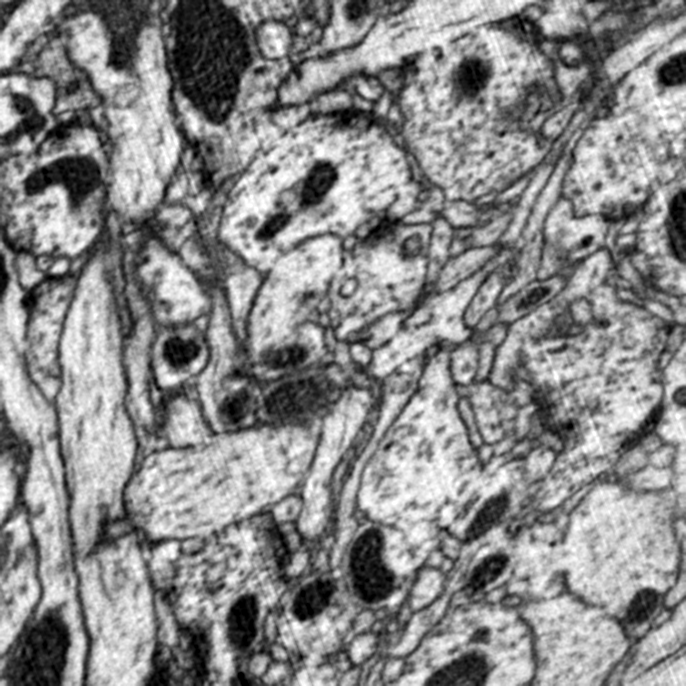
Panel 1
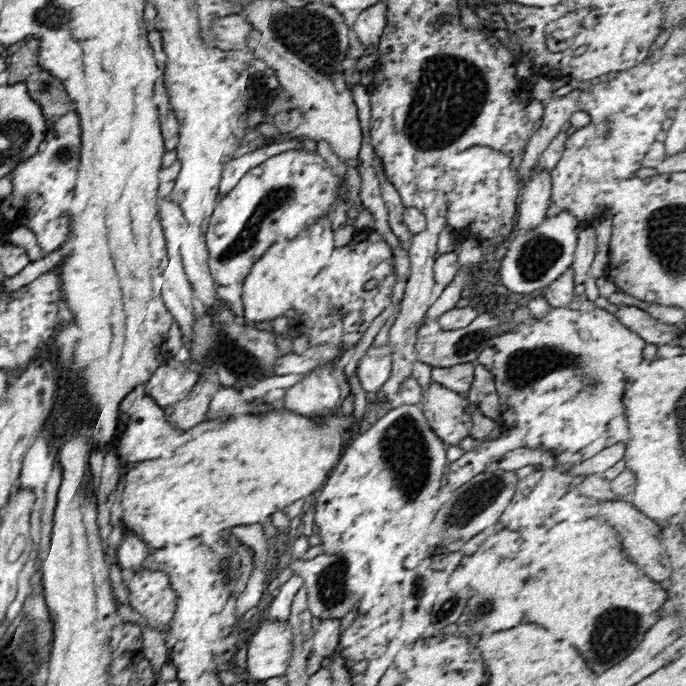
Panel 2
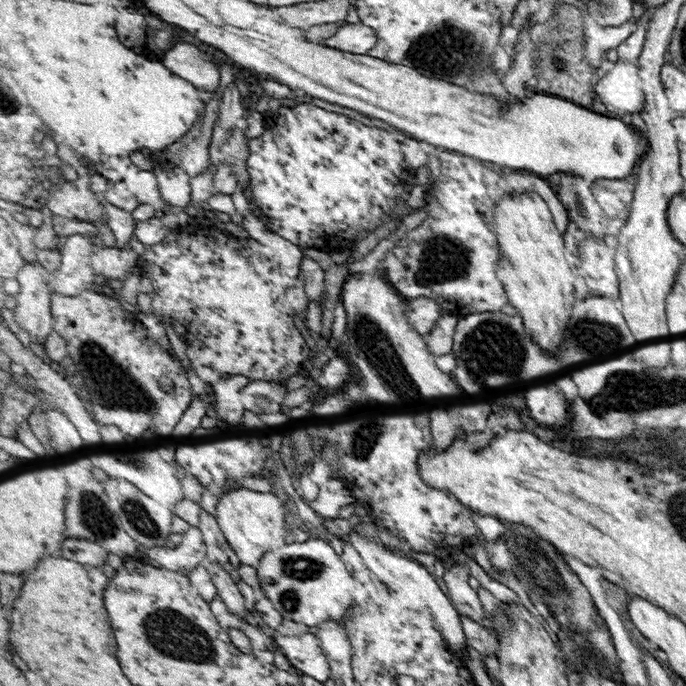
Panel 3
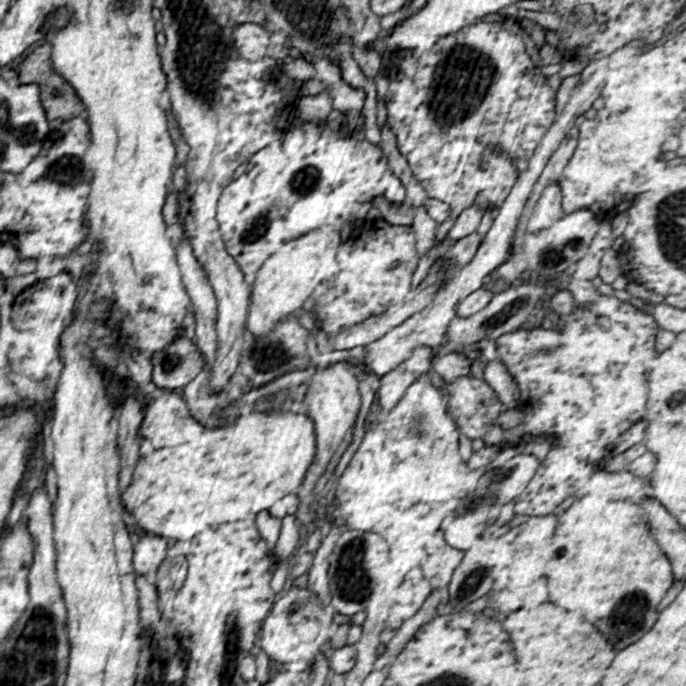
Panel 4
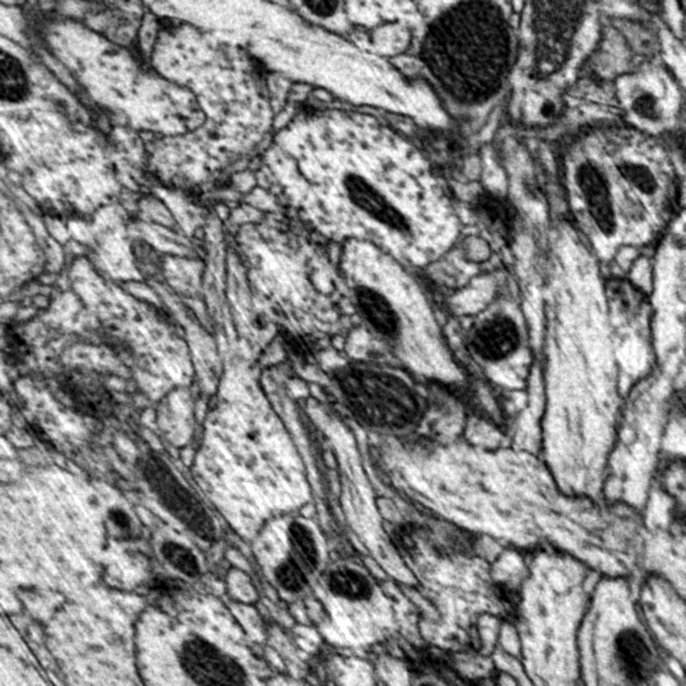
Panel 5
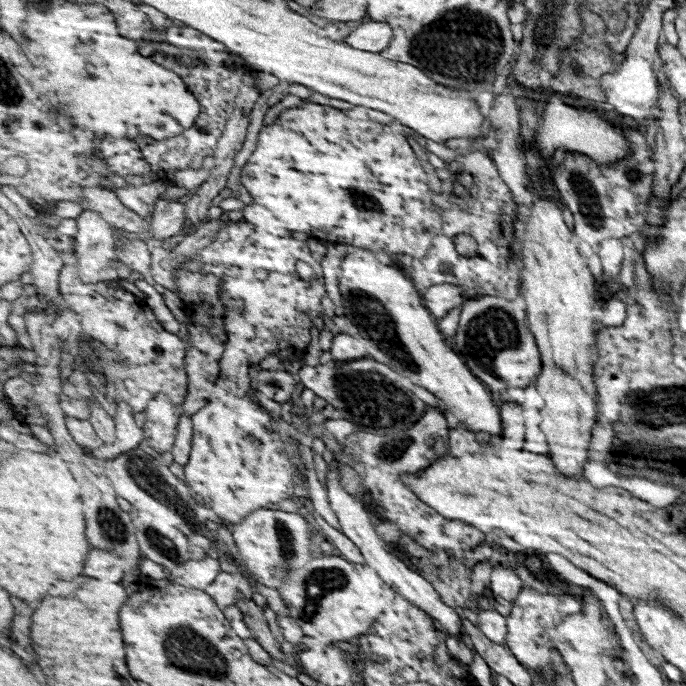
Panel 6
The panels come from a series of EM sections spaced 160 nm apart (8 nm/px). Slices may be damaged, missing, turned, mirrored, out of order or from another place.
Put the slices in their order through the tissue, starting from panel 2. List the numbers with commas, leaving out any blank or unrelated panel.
2, 4, 1, 5, 6, 3

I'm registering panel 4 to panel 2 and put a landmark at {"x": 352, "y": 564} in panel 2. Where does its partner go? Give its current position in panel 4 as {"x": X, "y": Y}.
{"x": 357, "y": 553}

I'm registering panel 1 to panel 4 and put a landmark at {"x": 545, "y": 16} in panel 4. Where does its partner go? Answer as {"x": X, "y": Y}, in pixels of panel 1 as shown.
{"x": 545, "y": 16}

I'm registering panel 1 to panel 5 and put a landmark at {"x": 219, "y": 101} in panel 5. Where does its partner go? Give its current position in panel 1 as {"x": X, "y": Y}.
{"x": 466, "y": 101}

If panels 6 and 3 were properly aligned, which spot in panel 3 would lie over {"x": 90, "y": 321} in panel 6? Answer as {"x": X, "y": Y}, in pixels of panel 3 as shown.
{"x": 93, "y": 337}

